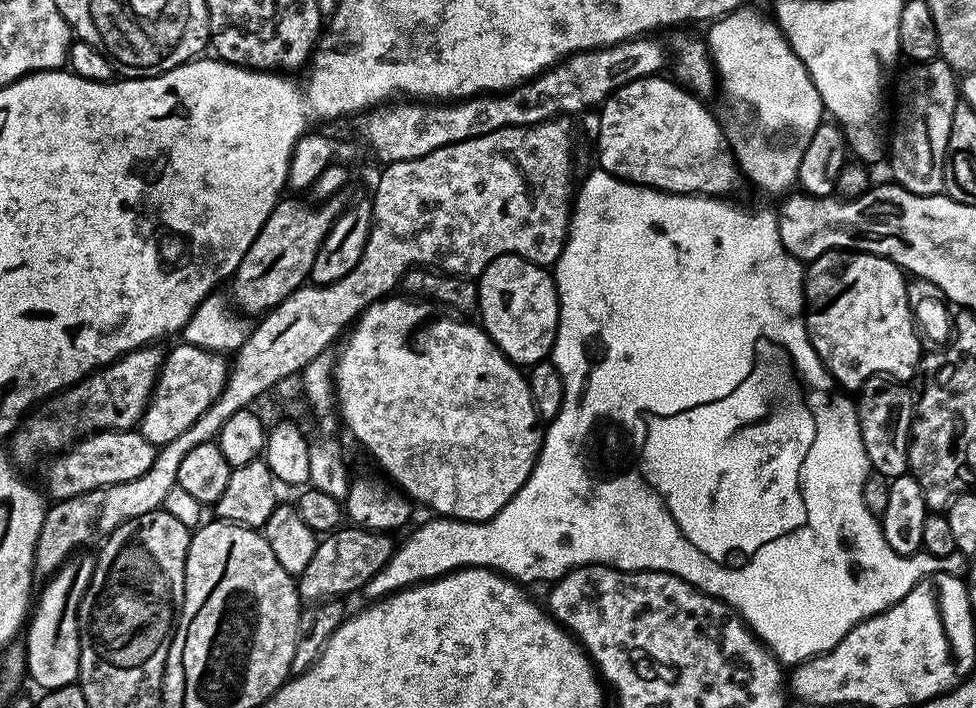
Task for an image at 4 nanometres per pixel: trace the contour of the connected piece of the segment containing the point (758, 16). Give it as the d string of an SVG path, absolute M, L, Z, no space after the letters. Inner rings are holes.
M751 6L735 8L719 20L711 21L707 28L706 43L708 51L712 53L712 63L716 66L718 88L721 93L724 91L725 98L732 103L732 121L726 124L732 154L737 158L748 156L746 180L748 176L750 183L757 184L764 192L787 193L797 183L798 166L804 153L804 144L796 141L796 136L807 138L814 134L814 130L818 130L826 116L822 98L806 66L798 54L794 54L779 26L769 17L767 20L762 13L755 12Z

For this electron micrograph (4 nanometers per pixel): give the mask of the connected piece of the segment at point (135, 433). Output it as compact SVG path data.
M138 430L93 432L91 436L77 440L71 448L53 455L47 461L48 473L44 476L44 484L49 492L47 495L52 495L53 501L65 500L90 490L142 478L142 474L154 466L157 451L157 445L151 444Z

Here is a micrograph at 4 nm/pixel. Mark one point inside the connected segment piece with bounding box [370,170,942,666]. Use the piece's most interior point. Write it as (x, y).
(700, 434)

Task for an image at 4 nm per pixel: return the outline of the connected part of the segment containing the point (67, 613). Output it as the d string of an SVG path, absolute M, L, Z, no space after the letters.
M80 559L69 560L64 567L52 575L45 583L48 585L41 592L39 589L38 599L31 609L30 619L26 624L26 632L28 630L28 640L26 639L27 675L30 680L32 676L33 682L40 687L40 690L76 684L80 675L78 670L78 658L80 657L78 610L80 609L80 599L84 597L84 591L88 589L89 574L96 565L95 559Z

